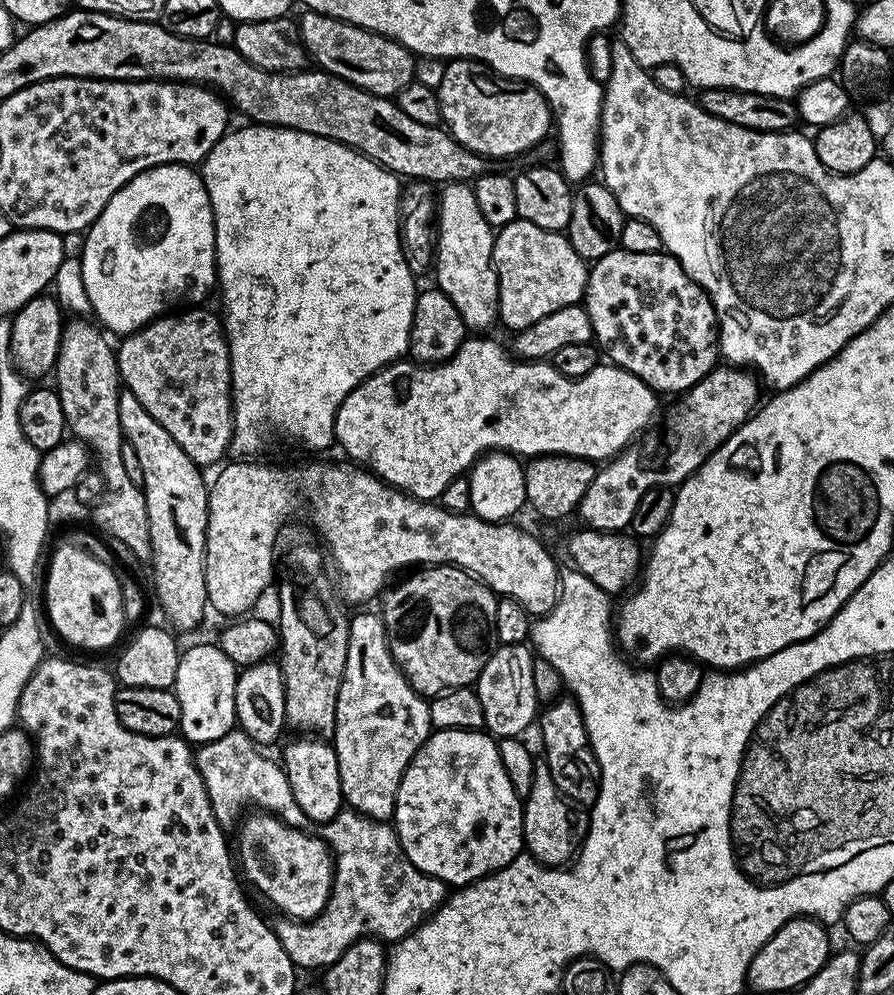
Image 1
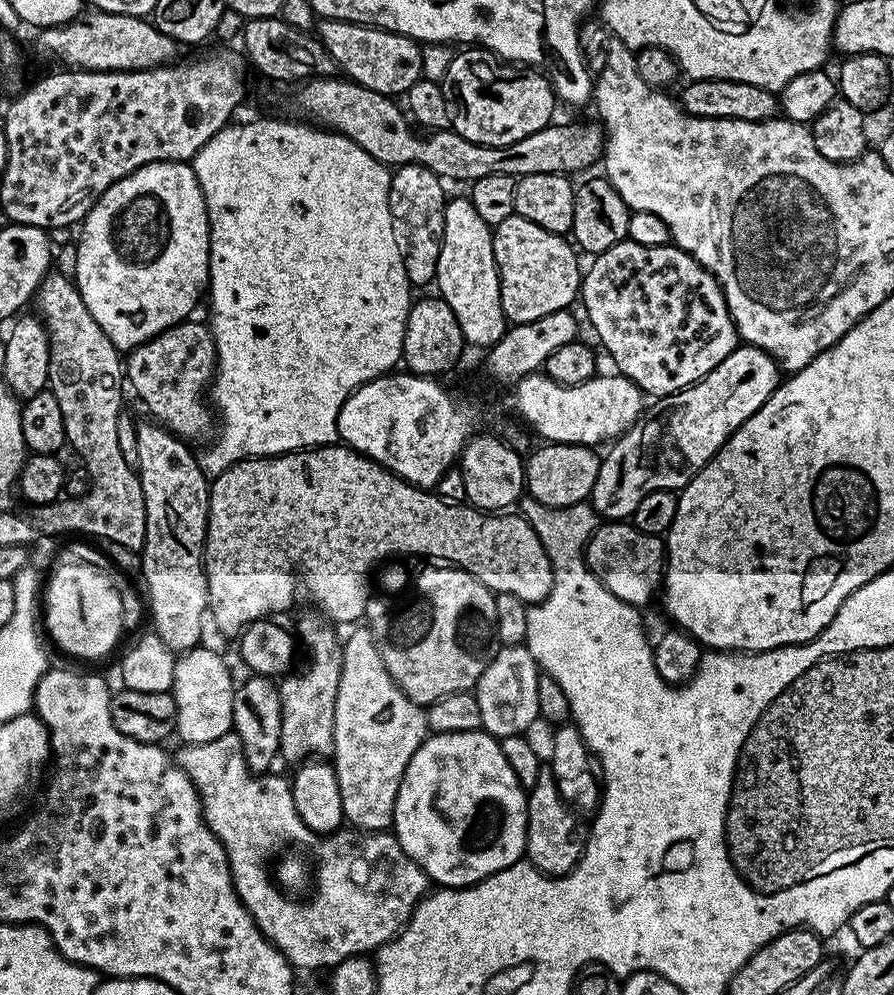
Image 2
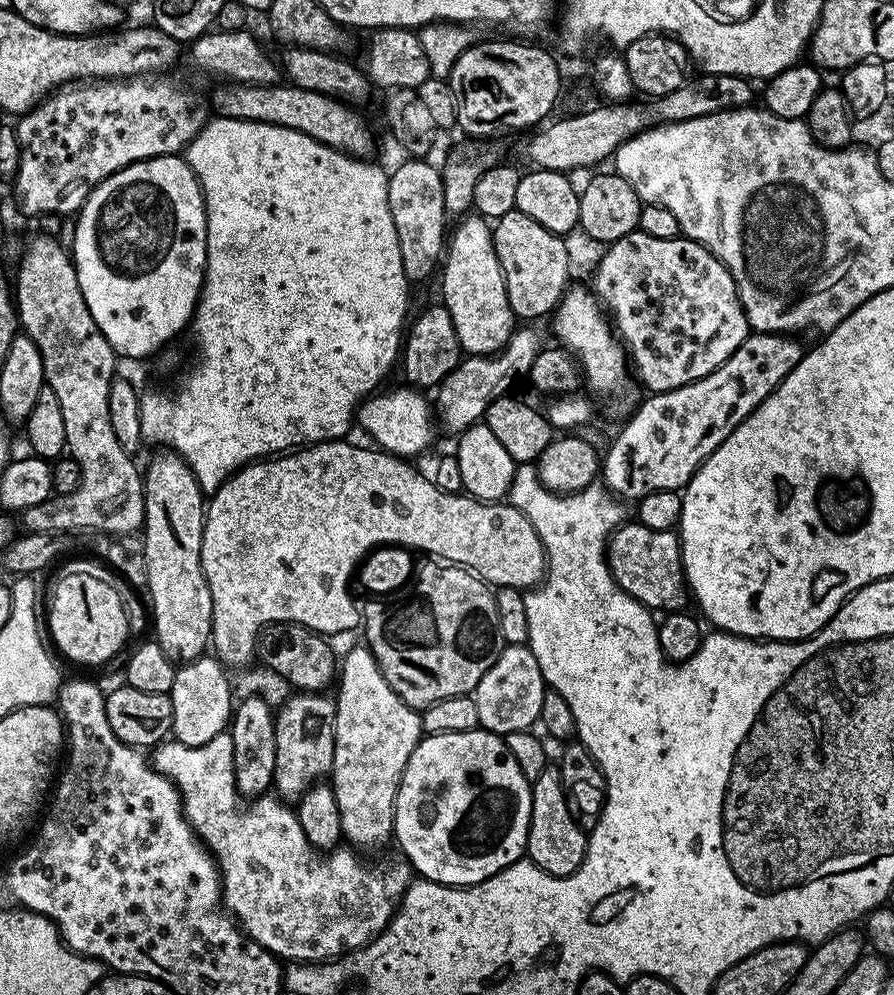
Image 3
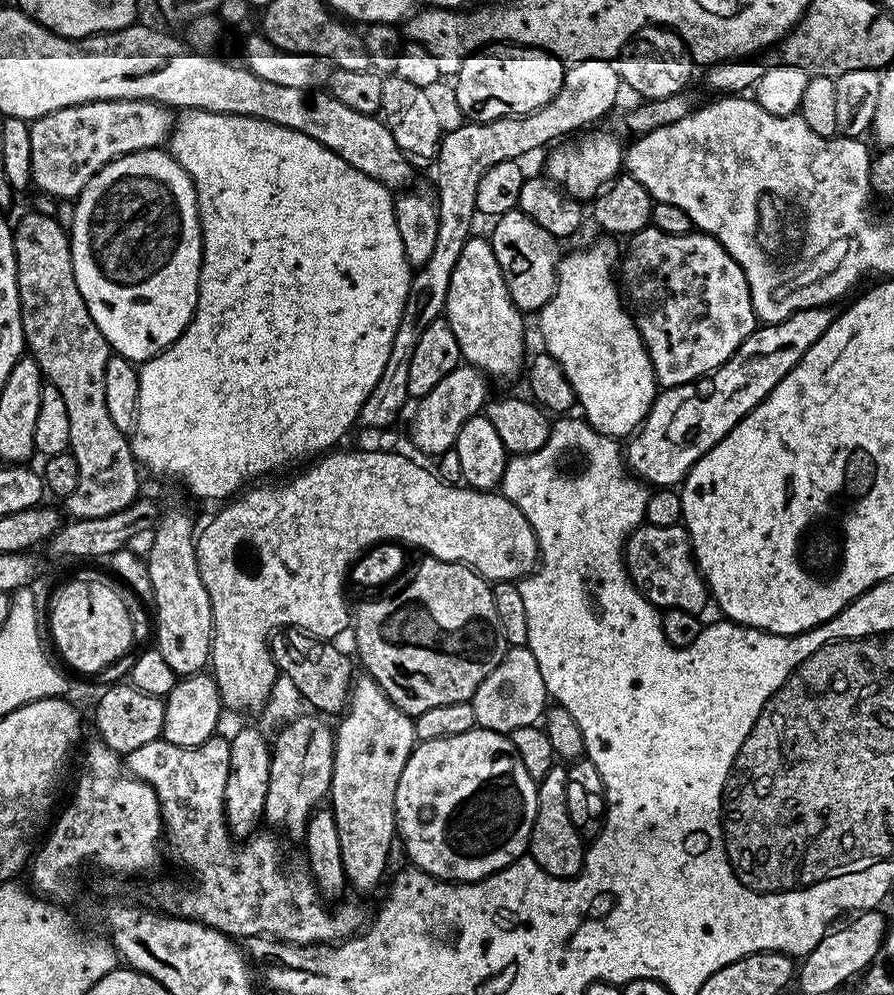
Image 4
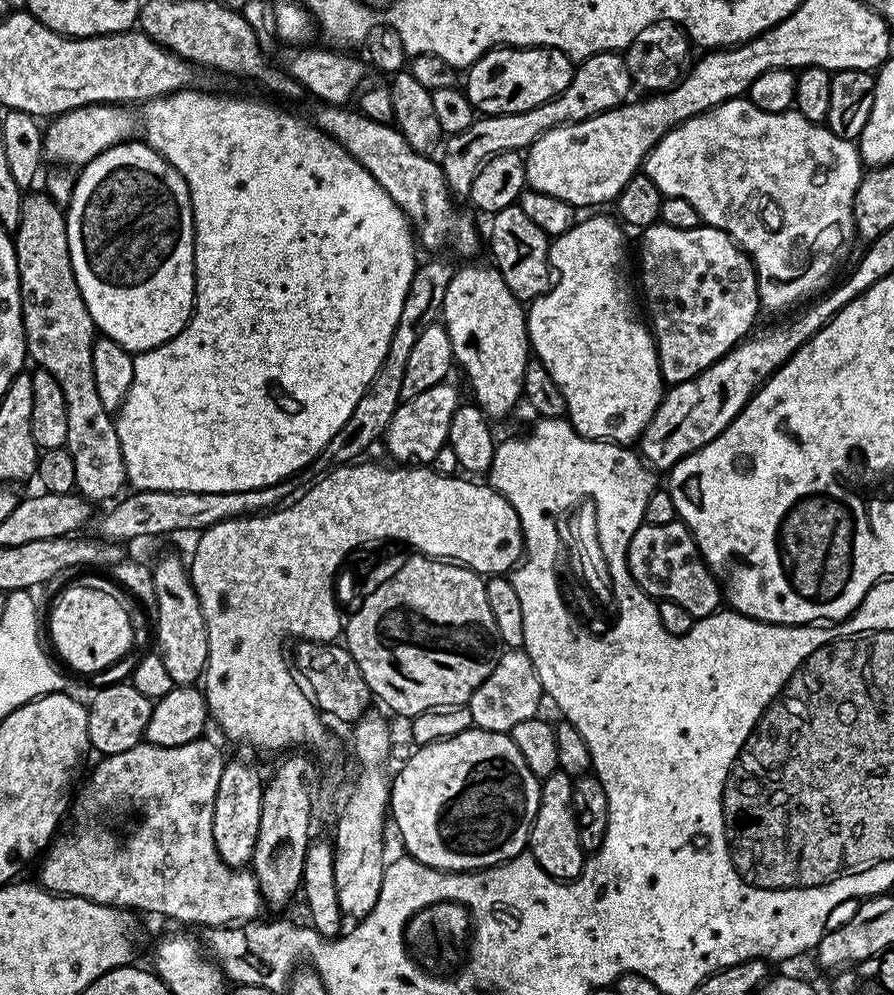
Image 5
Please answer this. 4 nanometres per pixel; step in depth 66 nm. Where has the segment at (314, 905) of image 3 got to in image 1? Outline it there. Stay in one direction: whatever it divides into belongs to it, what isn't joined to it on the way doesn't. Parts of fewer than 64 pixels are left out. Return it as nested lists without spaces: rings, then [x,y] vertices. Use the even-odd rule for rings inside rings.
[[[239,730],[228,732],[222,738],[209,744],[201,744],[195,749],[196,769],[198,774],[202,774],[202,782],[208,791],[210,806],[217,822],[228,826],[231,820],[239,821],[249,806],[255,806],[271,812],[273,816],[279,816],[282,822],[297,828],[299,832],[311,833],[313,822],[306,818],[306,813],[298,807],[298,802],[294,802],[294,790],[290,790],[288,775],[284,773],[283,767],[260,752],[263,752],[261,745],[255,744]],[[342,810],[334,819],[319,825],[318,835],[329,848],[332,849],[336,865],[336,877],[332,880],[332,893],[326,902],[324,912],[310,921],[289,920],[280,918],[275,921],[276,937],[282,942],[282,950],[296,965],[297,969],[329,968],[354,942],[365,938],[383,938],[388,942],[395,942],[406,938],[423,920],[427,920],[450,895],[449,885],[443,880],[427,876],[420,872],[400,845],[396,837],[395,827],[382,820],[372,820],[361,812]]]

